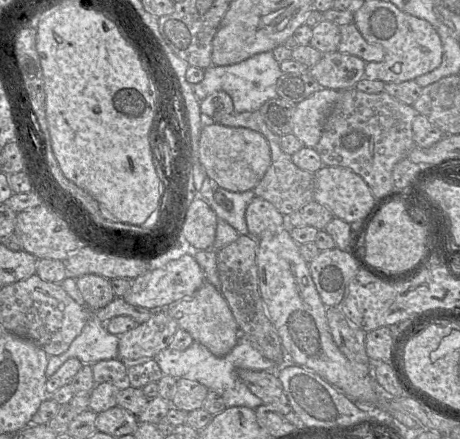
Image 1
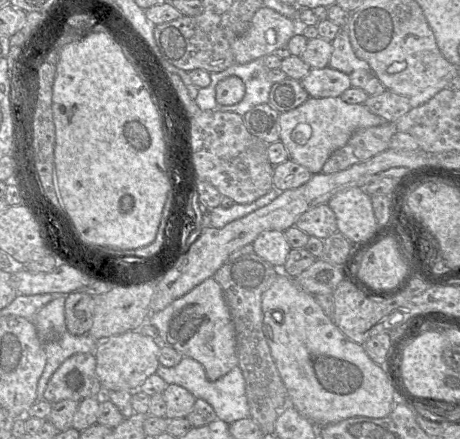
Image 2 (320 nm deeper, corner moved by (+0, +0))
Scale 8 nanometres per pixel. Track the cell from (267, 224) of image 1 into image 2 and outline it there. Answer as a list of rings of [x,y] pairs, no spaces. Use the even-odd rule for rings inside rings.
[[[271,230],[260,233],[252,243],[254,253],[275,268],[282,268],[291,250],[284,232]]]

